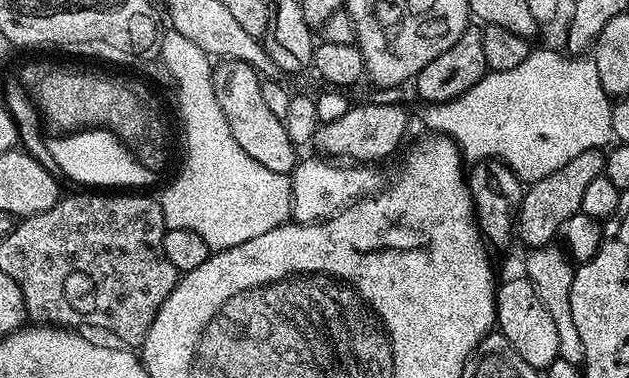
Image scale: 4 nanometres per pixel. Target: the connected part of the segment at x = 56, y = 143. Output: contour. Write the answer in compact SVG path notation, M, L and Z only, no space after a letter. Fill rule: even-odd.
M81 129L73 133L56 135L48 140L48 149L59 166L60 174L68 177L80 186L90 188L103 188L106 190L118 190L120 186L128 186L130 190L144 190L152 185L158 178L157 171L146 168L140 160L134 156L128 147L104 129Z

